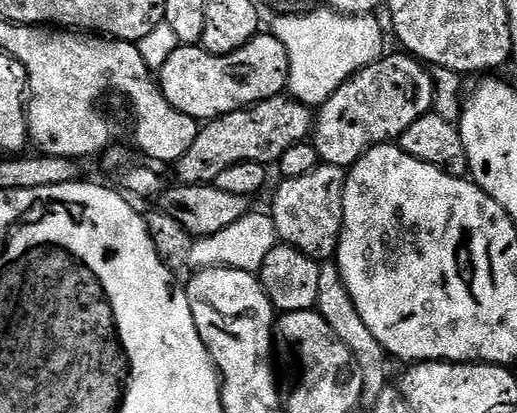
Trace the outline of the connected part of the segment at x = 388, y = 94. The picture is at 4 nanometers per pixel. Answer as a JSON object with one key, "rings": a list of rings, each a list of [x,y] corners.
{"rings":[[[385,53],[377,62],[359,70],[315,111],[310,141],[323,165],[351,168],[370,148],[395,143],[414,120],[433,113],[435,80],[432,78],[432,70],[411,54],[399,53]]]}

